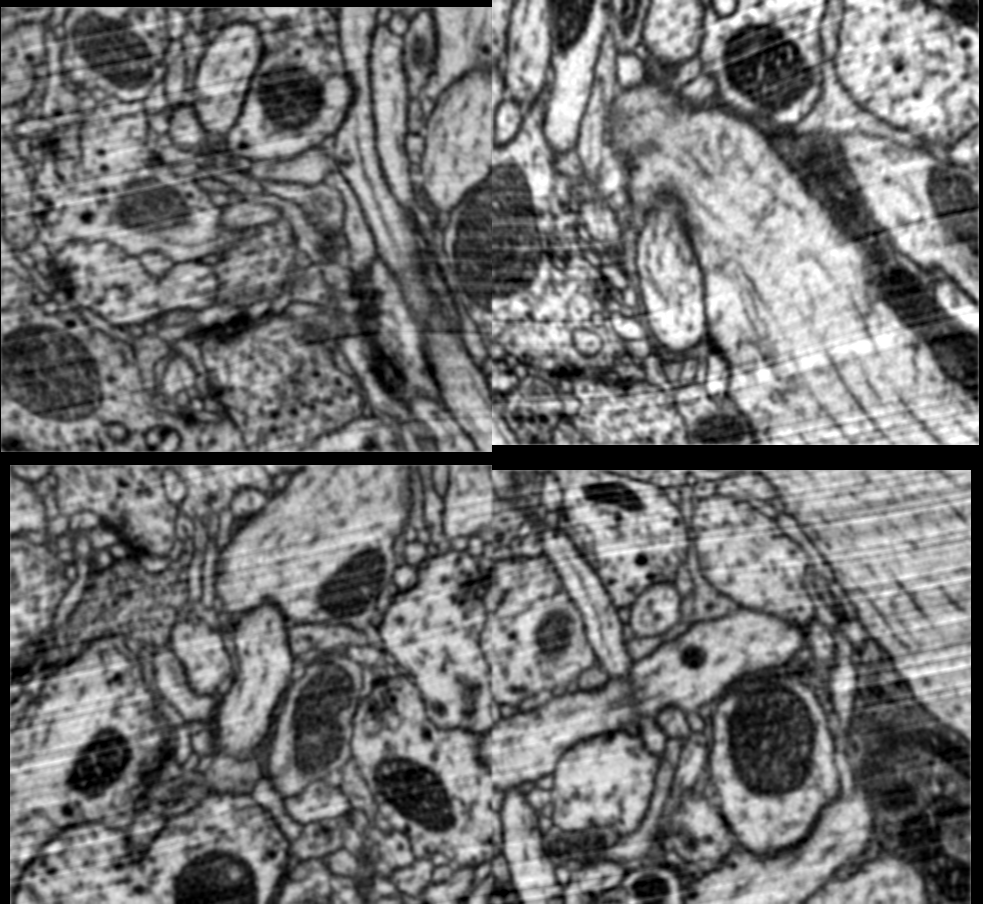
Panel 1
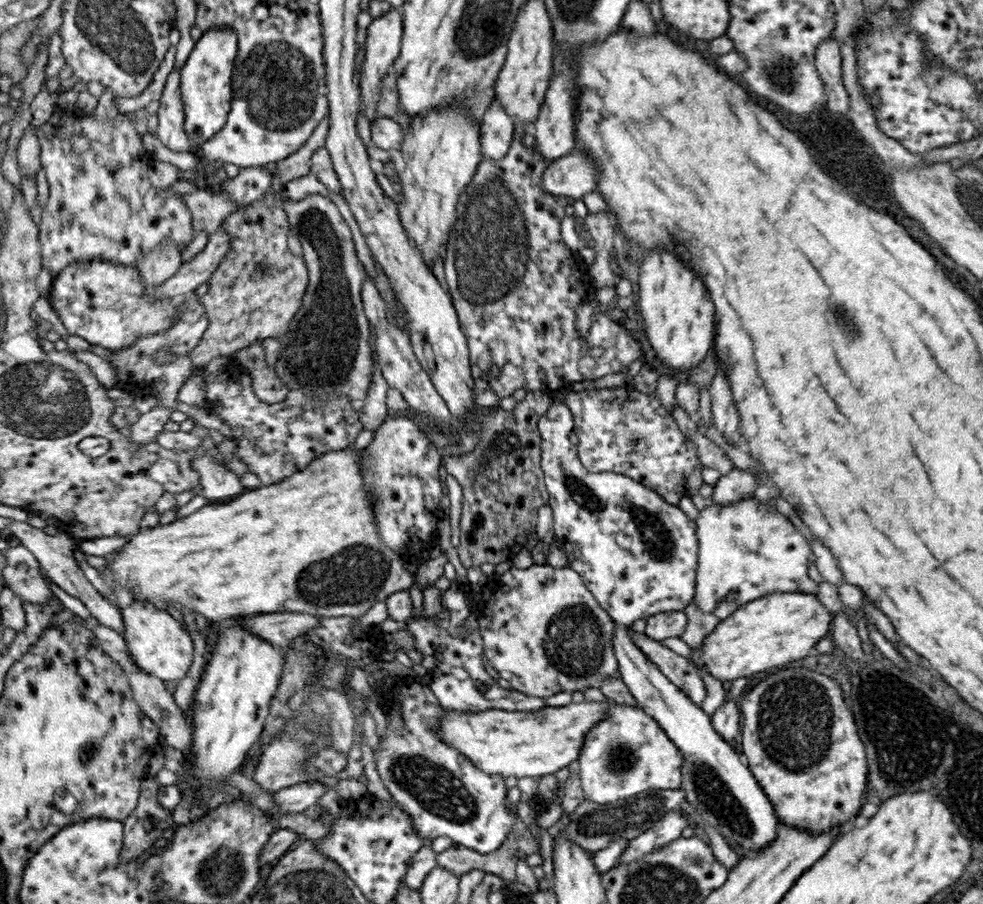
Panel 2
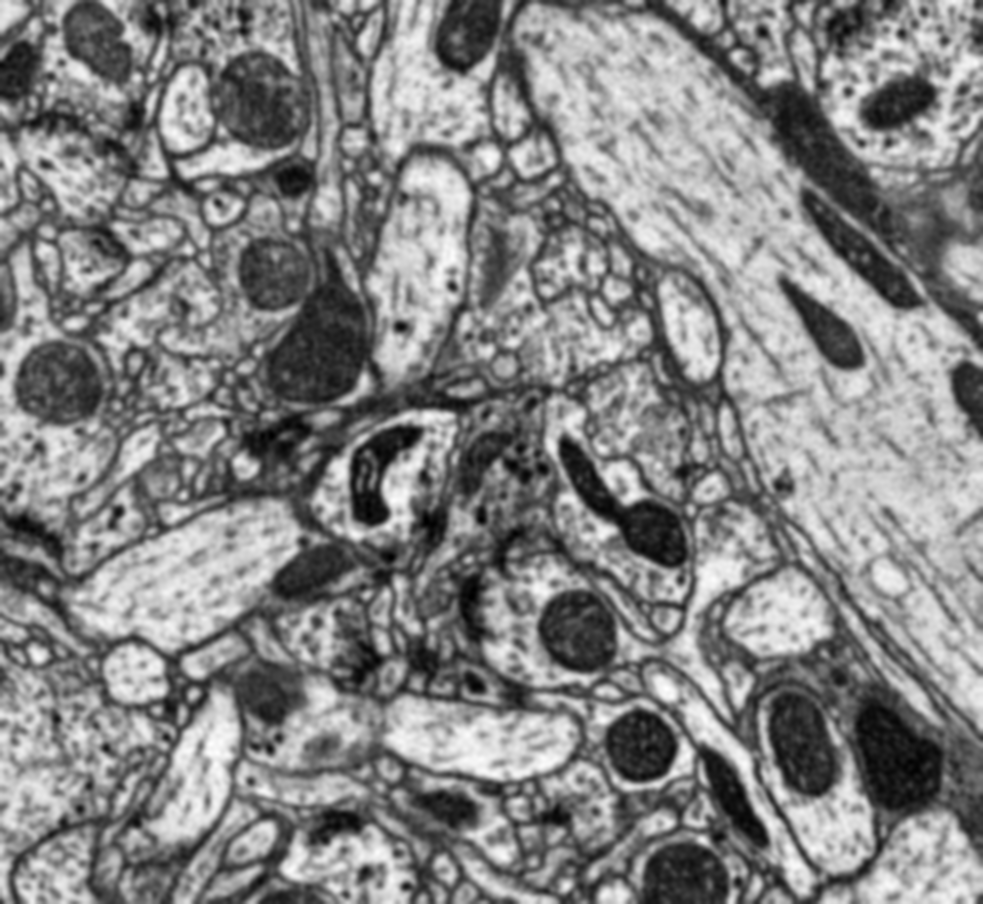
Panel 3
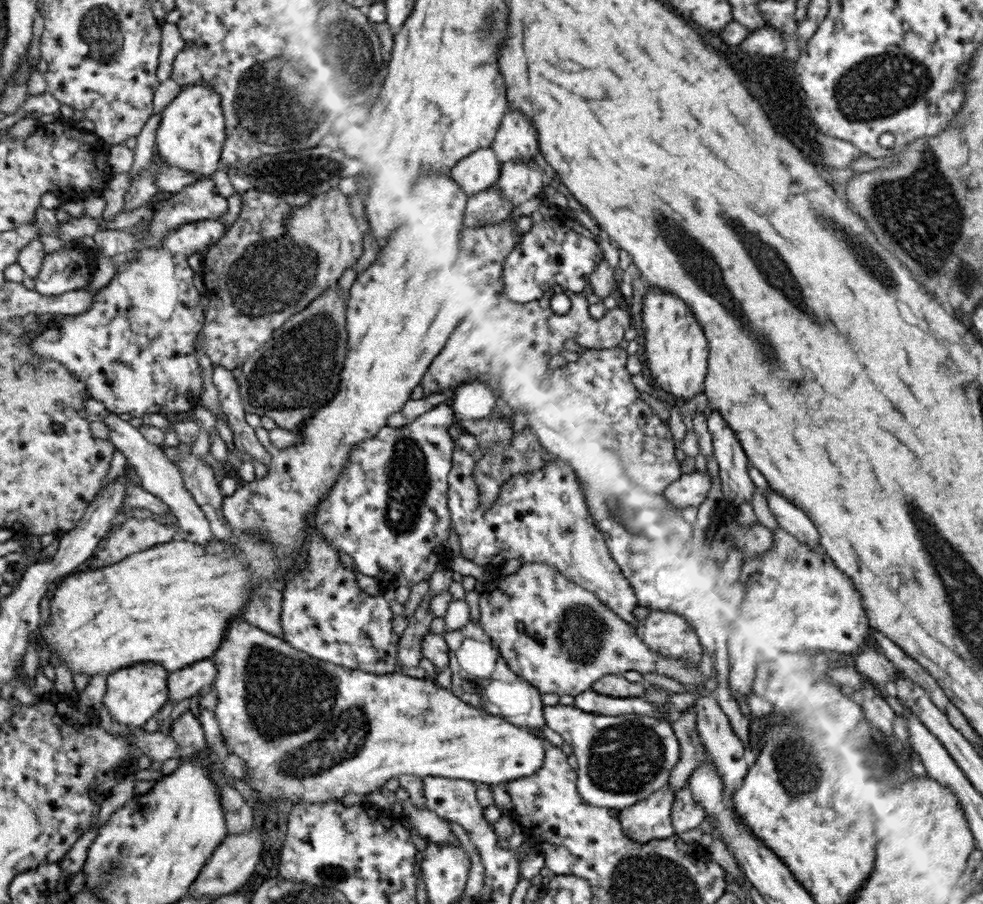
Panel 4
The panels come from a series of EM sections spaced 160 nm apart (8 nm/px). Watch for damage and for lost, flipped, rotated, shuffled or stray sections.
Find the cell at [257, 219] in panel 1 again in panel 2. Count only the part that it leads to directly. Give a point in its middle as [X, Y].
[191, 277]

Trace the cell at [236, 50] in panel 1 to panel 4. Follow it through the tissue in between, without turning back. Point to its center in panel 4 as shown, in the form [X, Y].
[192, 133]

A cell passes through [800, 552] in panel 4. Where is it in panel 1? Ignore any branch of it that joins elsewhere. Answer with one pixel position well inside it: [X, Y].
[697, 667]

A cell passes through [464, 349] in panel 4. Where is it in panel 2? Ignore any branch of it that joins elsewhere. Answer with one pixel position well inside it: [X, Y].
[510, 284]

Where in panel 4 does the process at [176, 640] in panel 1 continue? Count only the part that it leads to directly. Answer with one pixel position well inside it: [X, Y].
[134, 695]

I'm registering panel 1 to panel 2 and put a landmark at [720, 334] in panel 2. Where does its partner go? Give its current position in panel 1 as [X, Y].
[707, 342]

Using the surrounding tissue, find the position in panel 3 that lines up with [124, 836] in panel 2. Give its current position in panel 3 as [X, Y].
[122, 829]

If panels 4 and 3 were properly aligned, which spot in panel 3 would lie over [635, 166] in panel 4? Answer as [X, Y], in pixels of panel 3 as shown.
[636, 163]

